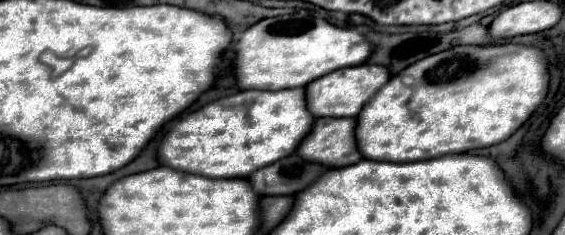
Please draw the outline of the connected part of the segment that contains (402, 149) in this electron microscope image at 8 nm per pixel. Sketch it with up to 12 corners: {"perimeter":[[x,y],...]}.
{"perimeter":[[456,46],[392,76],[358,150],[410,162],[512,136],[534,46]]}

